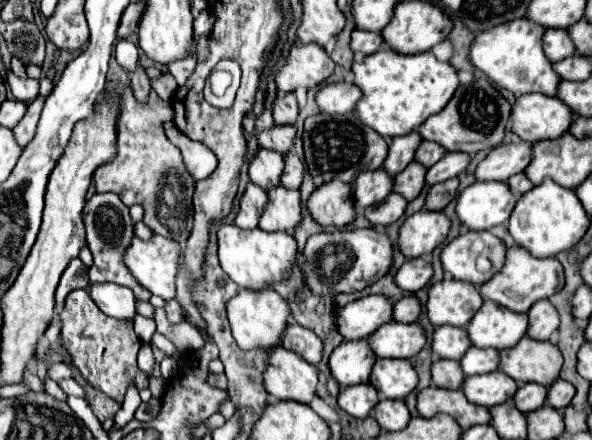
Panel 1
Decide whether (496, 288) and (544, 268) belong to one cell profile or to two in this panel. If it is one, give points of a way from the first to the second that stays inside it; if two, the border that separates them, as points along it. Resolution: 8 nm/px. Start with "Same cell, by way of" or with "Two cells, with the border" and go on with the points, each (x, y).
Same cell, by way of (521, 280)

